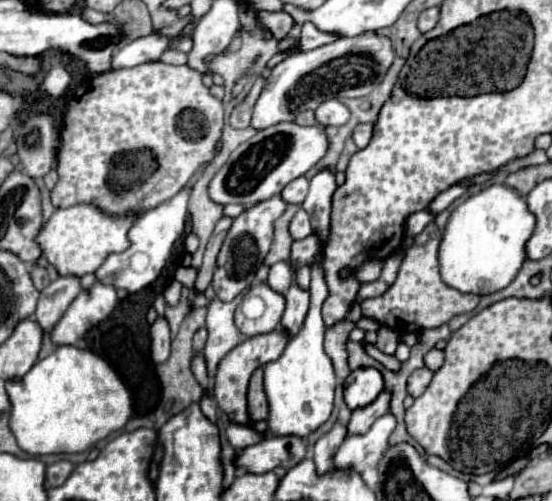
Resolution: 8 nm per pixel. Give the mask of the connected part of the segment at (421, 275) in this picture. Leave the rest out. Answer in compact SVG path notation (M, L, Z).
M432 221L426 225L426 229L414 237L414 243L406 249L398 249L398 253L404 253L398 277L394 285L380 297L366 299L360 303L362 315L376 319L380 325L390 327L396 333L414 333L420 329L434 329L440 327L442 323L448 323L452 317L470 313L476 309L480 297L478 295L466 295L460 291L454 291L452 287L446 287L440 279L438 271L438 247L440 247L442 233Z

